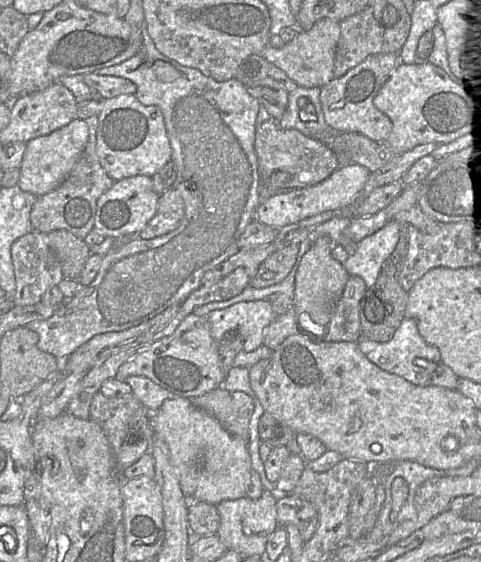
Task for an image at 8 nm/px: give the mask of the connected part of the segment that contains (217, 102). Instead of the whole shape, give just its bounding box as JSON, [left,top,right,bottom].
[24,21,260,361]

